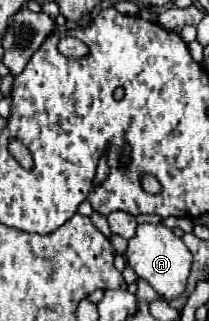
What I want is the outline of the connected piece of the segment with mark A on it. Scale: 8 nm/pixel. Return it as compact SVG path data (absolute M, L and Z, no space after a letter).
M144 223L144 225L138 225L136 235L128 239L126 261L136 271L136 275L148 281L164 299L174 299L186 287L186 279L188 279L190 265L192 265L192 255L188 247L182 243L182 239L172 233L172 229L164 227L162 223L160 225Z

